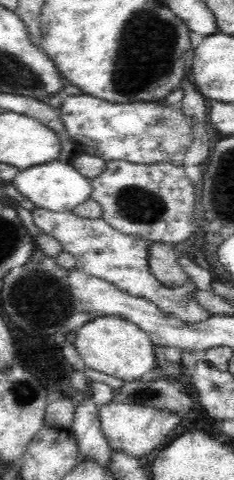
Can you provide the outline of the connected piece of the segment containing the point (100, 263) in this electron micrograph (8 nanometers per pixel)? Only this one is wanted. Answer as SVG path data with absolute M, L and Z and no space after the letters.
M36 207L25 216L30 216L39 231L55 237L61 243L62 249L73 255L76 260L74 269L77 271L108 281L131 295L143 296L157 304L163 312L175 315L184 323L199 323L199 320L210 316L206 309L193 298L197 291L193 280L188 278L182 286L169 289L153 276L147 261L147 255L149 255L147 240L121 233L107 224L103 218L82 218L70 211L53 212Z

